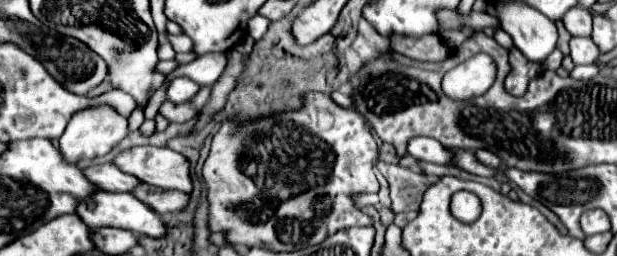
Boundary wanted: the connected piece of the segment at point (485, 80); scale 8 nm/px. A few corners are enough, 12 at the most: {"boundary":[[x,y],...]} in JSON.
{"boundary":[[488,54],[452,68],[442,90],[454,100],[484,94],[496,78]]}

